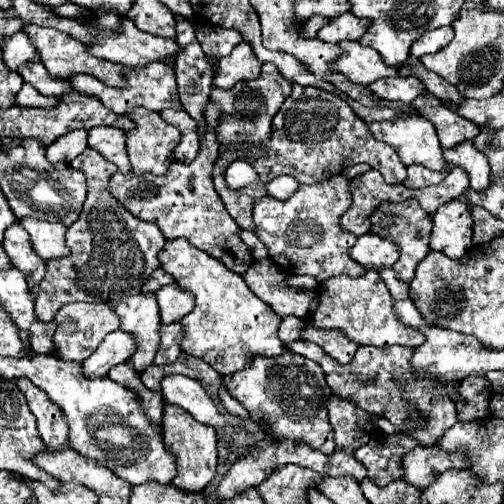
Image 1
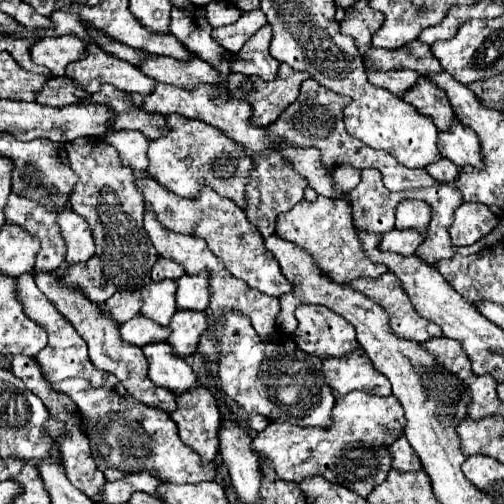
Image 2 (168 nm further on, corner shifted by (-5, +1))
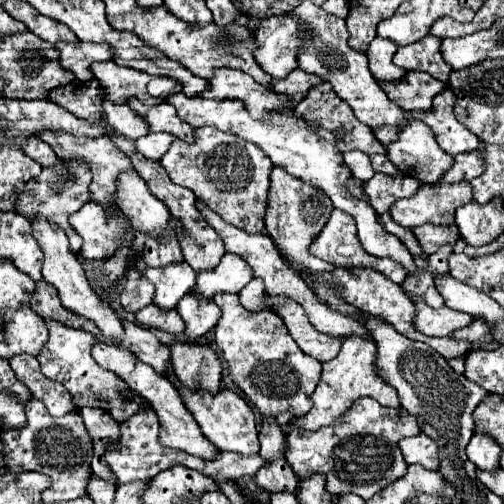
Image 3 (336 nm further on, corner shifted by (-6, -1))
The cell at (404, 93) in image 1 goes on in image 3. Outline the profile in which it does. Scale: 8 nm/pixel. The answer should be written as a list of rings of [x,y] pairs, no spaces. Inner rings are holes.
[[[374,38],[366,56],[368,56],[368,62],[370,62],[370,70],[372,70],[372,76],[376,80],[390,80],[394,82],[396,78],[402,78],[406,72],[398,66],[394,66],[392,62],[392,56],[394,52],[398,50],[398,46],[392,42],[392,40],[386,40],[386,38]]]

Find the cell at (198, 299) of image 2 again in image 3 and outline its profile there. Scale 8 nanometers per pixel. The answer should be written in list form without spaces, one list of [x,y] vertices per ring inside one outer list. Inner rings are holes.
[[[226,252],[212,272],[198,274],[196,292],[202,298],[214,298],[216,292],[240,292],[252,278],[254,272],[242,258]]]

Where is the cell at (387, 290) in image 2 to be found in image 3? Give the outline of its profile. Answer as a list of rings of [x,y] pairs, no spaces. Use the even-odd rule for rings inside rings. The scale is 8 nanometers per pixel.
[[[414,298],[414,304],[418,308],[414,326],[418,328],[418,332],[426,334],[426,336],[450,336],[452,332],[466,328],[474,322],[474,318],[470,314],[462,314],[462,312],[454,312],[448,306],[442,306],[438,310],[426,306],[426,302],[422,302],[420,298]]]

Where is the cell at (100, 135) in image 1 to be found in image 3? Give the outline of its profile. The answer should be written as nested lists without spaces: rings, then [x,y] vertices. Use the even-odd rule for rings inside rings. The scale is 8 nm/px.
[[[152,132],[152,134],[144,136],[144,138],[138,138],[138,140],[136,140],[136,146],[138,146],[138,150],[140,150],[146,158],[150,158],[150,160],[160,160],[160,158],[168,152],[168,148],[170,148],[170,144],[172,144],[174,140],[176,140],[176,138],[174,138],[172,134]]]

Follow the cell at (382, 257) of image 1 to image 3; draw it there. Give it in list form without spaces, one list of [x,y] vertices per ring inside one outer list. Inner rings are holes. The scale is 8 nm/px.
[[[424,224],[412,230],[414,236],[418,238],[422,250],[426,254],[434,254],[440,246],[450,244],[454,246],[460,240],[460,232],[456,226],[434,226],[434,224]]]

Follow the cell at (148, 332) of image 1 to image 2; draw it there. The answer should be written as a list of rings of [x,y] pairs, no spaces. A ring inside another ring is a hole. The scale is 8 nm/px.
[[[161,280],[161,282],[147,284],[145,292],[143,292],[141,314],[149,316],[151,320],[155,320],[161,326],[167,326],[171,316],[177,312],[173,292],[175,292],[173,280]]]

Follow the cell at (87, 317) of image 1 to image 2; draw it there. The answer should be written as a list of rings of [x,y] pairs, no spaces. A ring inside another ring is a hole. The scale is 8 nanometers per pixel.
[[[117,292],[103,304],[101,312],[111,316],[117,324],[123,324],[131,320],[135,314],[139,314],[139,308],[141,308],[141,296],[137,292]]]

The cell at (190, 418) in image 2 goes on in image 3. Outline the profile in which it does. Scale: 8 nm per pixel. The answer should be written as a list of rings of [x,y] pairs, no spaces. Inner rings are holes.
[[[172,342],[168,346],[174,374],[180,378],[180,382],[184,382],[188,390],[220,390],[222,364],[214,348],[190,342]]]

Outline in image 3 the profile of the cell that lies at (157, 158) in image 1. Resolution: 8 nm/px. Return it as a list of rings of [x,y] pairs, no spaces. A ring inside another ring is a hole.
[[[198,128],[194,138],[196,142],[192,144],[176,140],[160,160],[170,180],[178,186],[190,188],[198,200],[226,218],[226,222],[232,222],[246,232],[264,232],[264,212],[270,186],[268,176],[274,166],[270,158],[256,144],[216,128]]]

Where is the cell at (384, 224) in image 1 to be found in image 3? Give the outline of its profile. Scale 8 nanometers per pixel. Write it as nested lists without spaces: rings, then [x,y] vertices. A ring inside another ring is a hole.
[[[470,182],[422,184],[414,196],[394,202],[390,214],[396,224],[416,228],[422,224],[454,224],[458,206],[472,200]]]

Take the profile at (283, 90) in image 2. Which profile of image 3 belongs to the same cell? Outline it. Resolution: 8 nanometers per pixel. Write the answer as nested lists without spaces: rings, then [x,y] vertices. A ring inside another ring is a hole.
[[[296,68],[284,80],[280,80],[280,86],[272,84],[272,90],[278,92],[278,94],[292,96],[292,104],[298,104],[302,98],[306,98],[306,94],[312,86],[318,86],[322,82],[324,80],[320,76],[314,76],[314,74],[308,74],[300,68]]]

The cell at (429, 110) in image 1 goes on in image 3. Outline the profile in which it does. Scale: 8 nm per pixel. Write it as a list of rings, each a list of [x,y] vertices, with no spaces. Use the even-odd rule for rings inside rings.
[[[406,72],[404,78],[396,82],[380,82],[380,86],[404,112],[430,110],[432,98],[446,88],[446,84],[438,82],[426,72]]]

